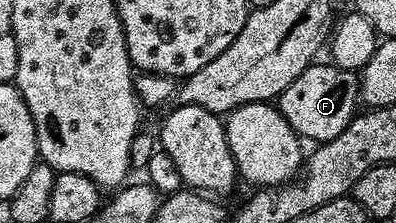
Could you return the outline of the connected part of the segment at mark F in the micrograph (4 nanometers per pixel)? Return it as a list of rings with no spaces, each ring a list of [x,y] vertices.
[[[331,63],[320,64],[311,65],[301,77],[294,83],[290,83],[288,90],[278,99],[280,114],[284,116],[286,123],[290,123],[290,127],[295,131],[297,137],[305,142],[323,143],[338,139],[338,135],[342,135],[342,131],[346,131],[350,127],[350,123],[356,120],[358,116],[356,108],[361,108],[362,105],[360,100],[361,78],[357,74],[343,73]]]

